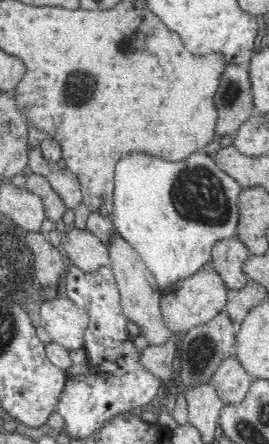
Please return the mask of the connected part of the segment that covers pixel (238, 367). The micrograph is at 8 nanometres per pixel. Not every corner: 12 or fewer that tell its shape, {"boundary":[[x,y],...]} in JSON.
{"boundary":[[235,354],[210,379],[225,404],[240,403],[251,386]]}

